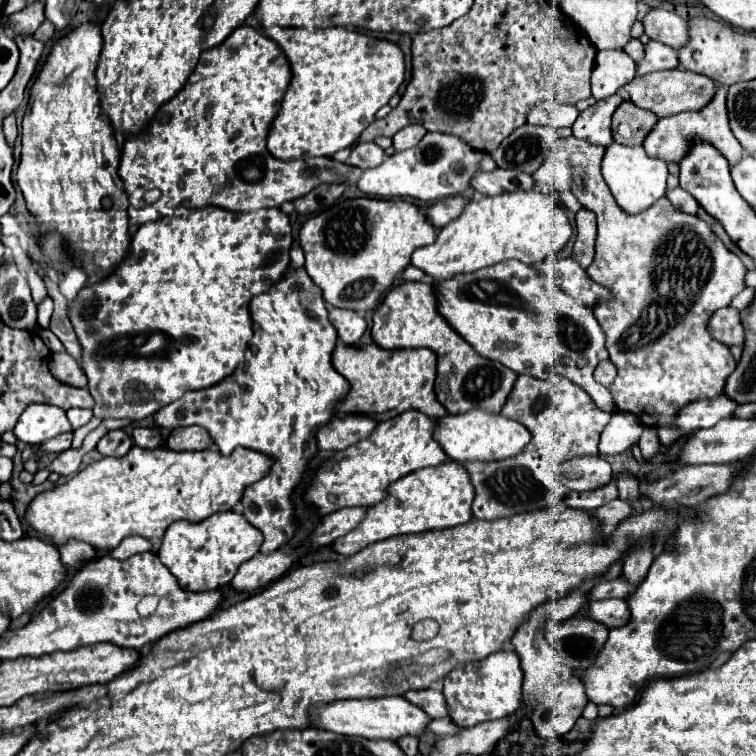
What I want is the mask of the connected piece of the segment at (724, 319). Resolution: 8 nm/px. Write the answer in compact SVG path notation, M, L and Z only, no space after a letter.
M723 307L717 313L713 313L709 321L709 331L717 341L721 341L727 347L733 347L733 345L743 347L745 333L743 333L739 311L733 307Z

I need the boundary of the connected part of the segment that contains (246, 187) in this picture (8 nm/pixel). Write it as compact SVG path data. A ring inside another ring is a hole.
M237 27L221 45L203 51L185 87L155 113L145 131L127 135L123 141L119 177L123 179L129 199L129 225L143 225L147 221L171 217L171 211L181 205L189 209L213 205L237 213L279 207L285 201L295 201L307 195L321 183L343 183L347 173L355 167L337 163L329 157L281 161L267 151L267 131L281 109L289 81L291 67L285 53L275 45L275 41L263 37L255 27ZM213 183L221 185L221 193L213 195ZM149 189L161 191L161 197L153 205L143 203L143 193Z

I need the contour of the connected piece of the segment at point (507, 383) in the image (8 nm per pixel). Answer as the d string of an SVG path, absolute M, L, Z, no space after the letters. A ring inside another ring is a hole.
M403 281L401 285L393 287L373 315L371 337L381 349L431 349L437 355L435 395L437 401L451 415L465 413L477 407L491 413L501 411L517 379L511 369L503 367L497 361L479 357L467 341L463 341L455 331L451 331L449 323L437 313L437 295L429 283Z

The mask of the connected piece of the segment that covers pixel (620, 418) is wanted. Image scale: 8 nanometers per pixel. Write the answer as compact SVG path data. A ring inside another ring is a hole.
M617 411L611 415L611 421L605 425L599 441L601 455L619 455L637 445L643 427L639 419L631 413Z

